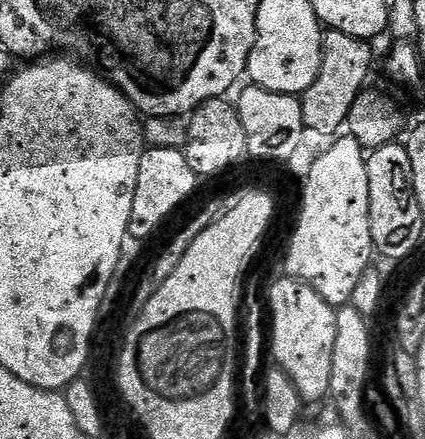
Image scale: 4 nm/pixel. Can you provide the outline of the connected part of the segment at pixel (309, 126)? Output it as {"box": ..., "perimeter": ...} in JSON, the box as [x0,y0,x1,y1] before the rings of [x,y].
{"box":[301,31,371,137],"perimeter":[[[324,31],[323,57],[317,82],[313,82],[309,90],[301,93],[303,127],[308,133],[316,132],[319,136],[334,137],[344,131],[349,110],[353,110],[353,102],[357,102],[357,98],[368,87],[367,79],[371,76],[371,47],[368,41],[358,40],[349,34]]]}

